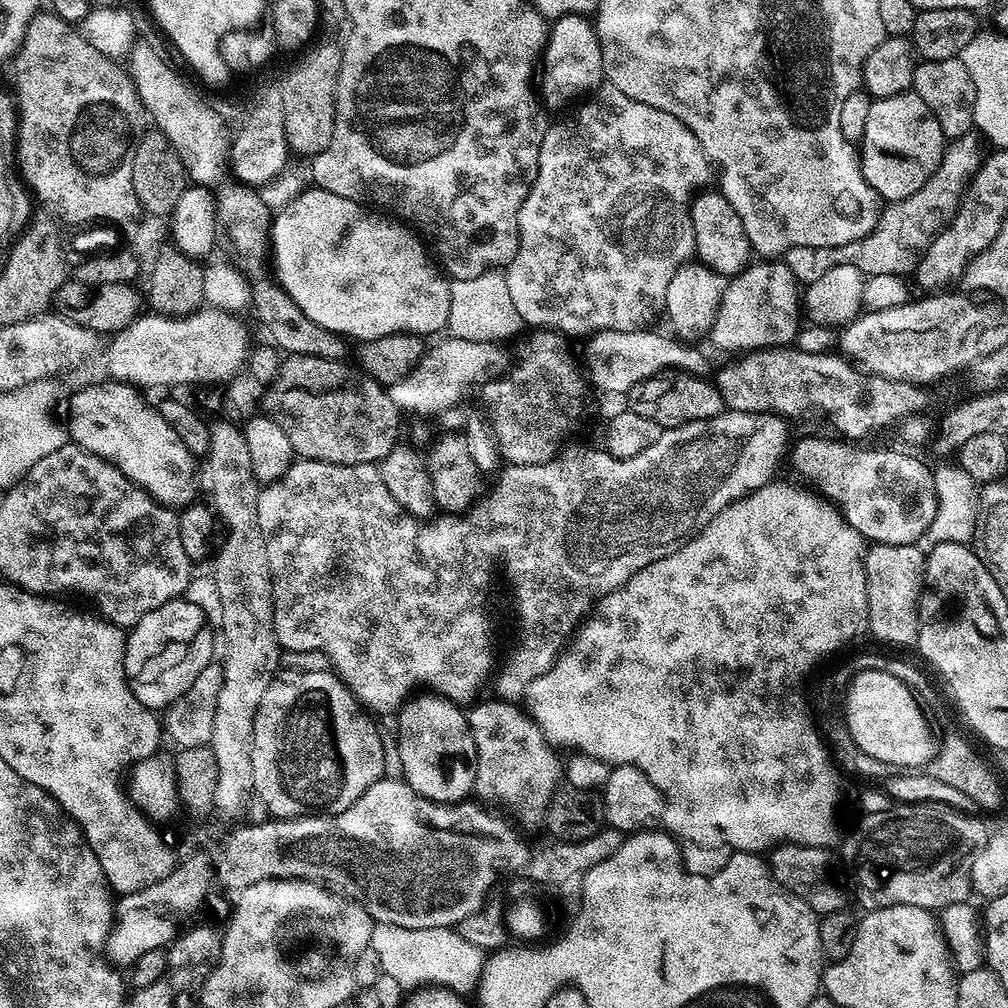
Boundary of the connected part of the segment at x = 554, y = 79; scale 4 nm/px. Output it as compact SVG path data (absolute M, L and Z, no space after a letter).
M564 16L551 25L548 42L542 53L542 76L543 72L542 100L549 109L560 108L568 103L571 105L585 94L595 92L601 84L605 83L602 46L598 42L598 34L589 17Z

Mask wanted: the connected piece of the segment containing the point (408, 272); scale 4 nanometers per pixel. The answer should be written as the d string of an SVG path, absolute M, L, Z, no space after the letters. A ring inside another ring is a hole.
M312 186L309 189L309 192L294 197L281 212L275 213L270 241L270 260L273 265L276 263L275 279L286 290L286 294L290 294L290 298L294 298L294 302L298 302L302 314L306 314L306 318L310 318L318 326L326 326L326 330L339 332L341 337L353 336L353 341L356 342L382 338L386 334L398 334L399 332L411 332L412 335L421 338L429 338L428 336L432 335L435 337L437 334L443 333L448 327L448 319L450 318L449 281L446 279L445 273L434 263L425 241L409 225L399 219L389 218L387 215L354 202L350 198L338 198L338 194L330 194L321 188Z

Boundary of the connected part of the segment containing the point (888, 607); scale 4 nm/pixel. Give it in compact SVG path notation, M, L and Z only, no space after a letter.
M872 544L866 552L868 581L868 623L867 631L872 631L884 644L916 644L920 629L920 594L924 586L925 555L915 544Z

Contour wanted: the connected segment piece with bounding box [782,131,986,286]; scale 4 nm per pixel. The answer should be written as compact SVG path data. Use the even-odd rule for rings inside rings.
M975 131L959 136L945 147L938 170L934 170L934 174L930 174L930 178L926 178L924 185L914 190L910 198L902 201L902 206L897 207L900 208L897 212L881 211L880 221L876 223L869 236L833 248L794 246L789 252L784 253L782 257L784 264L790 266L797 281L804 286L814 283L816 279L822 277L822 274L838 266L836 260L856 264L858 270L868 274L904 276L911 273L920 263L924 249L931 246L936 233L951 222L952 216L960 208L960 199L968 189L968 183L984 161L986 148L983 147L985 148L985 145Z

